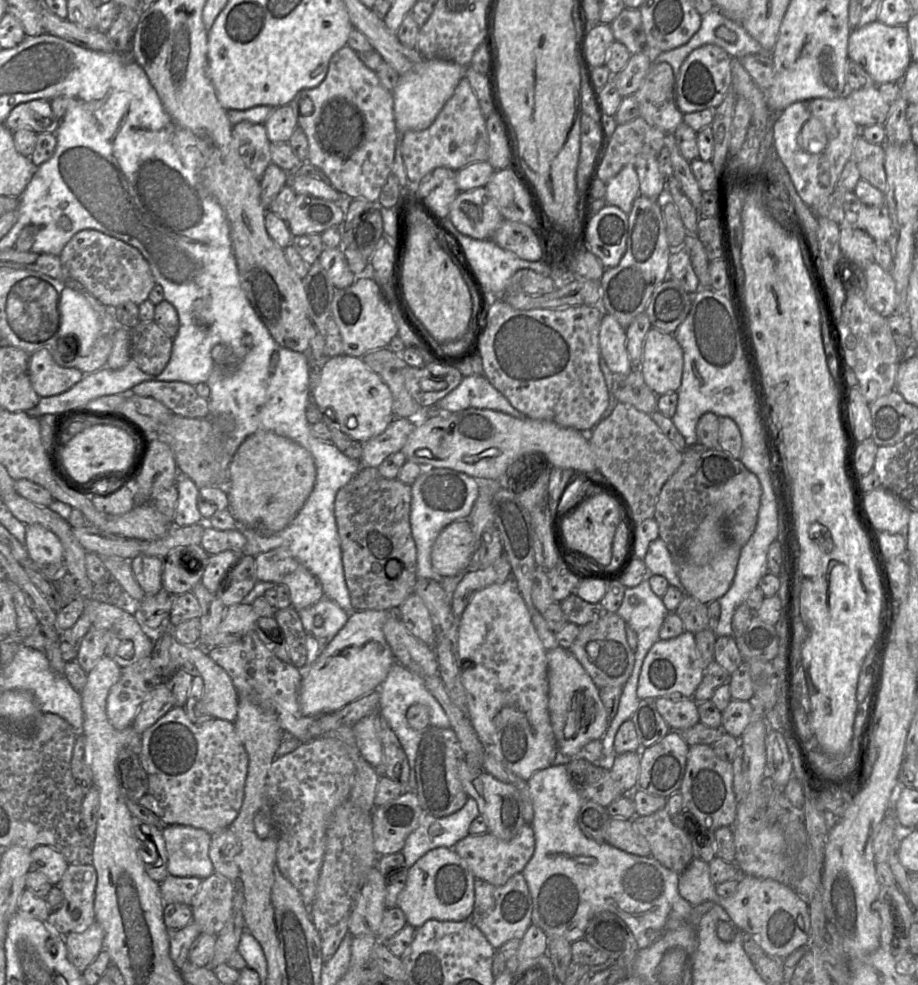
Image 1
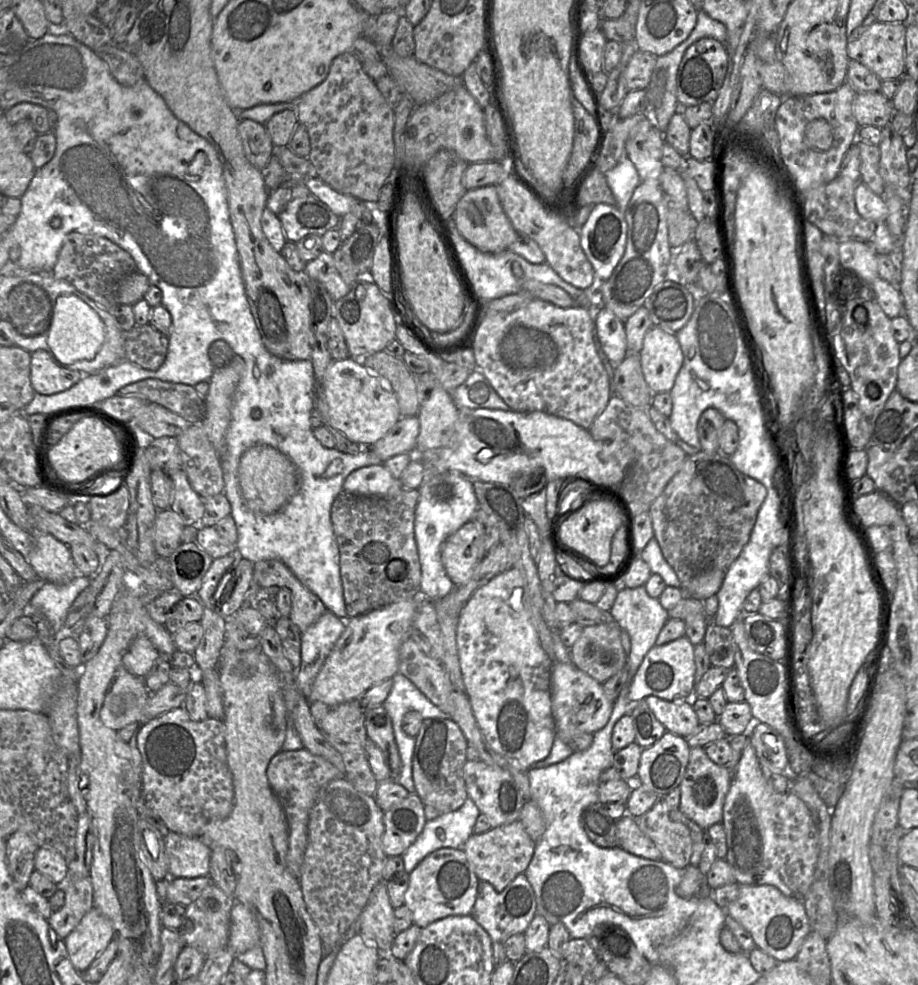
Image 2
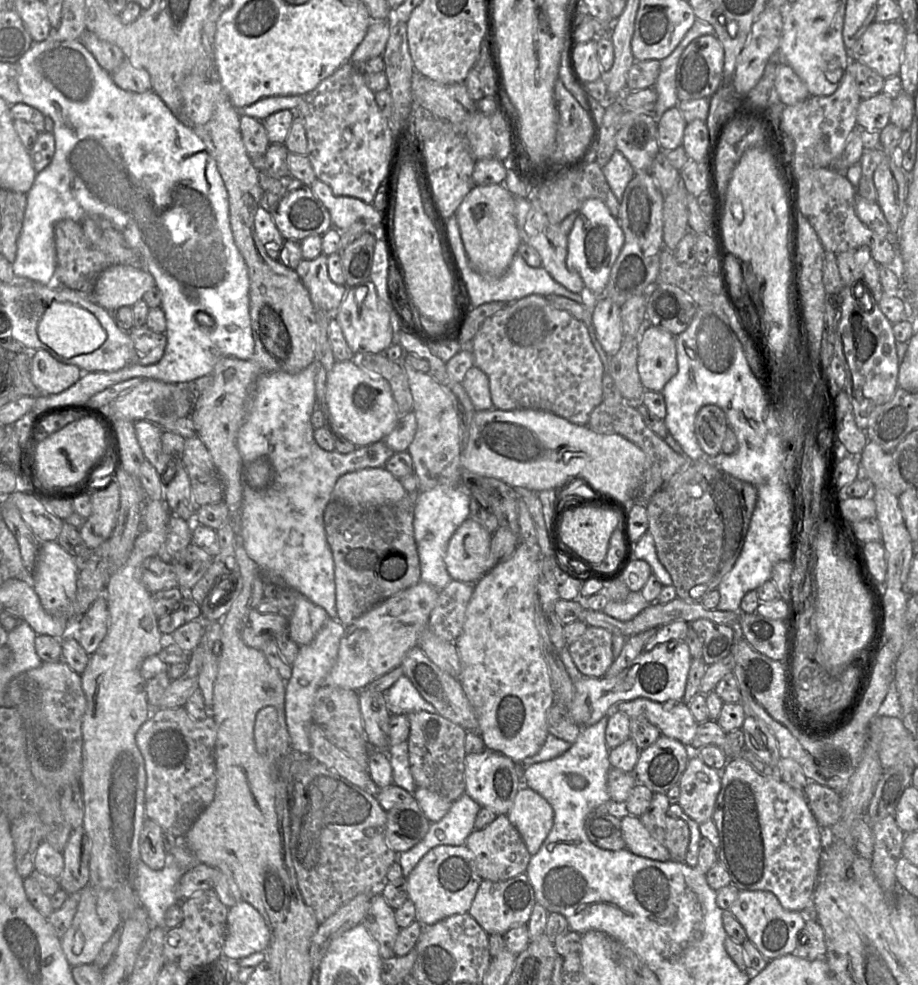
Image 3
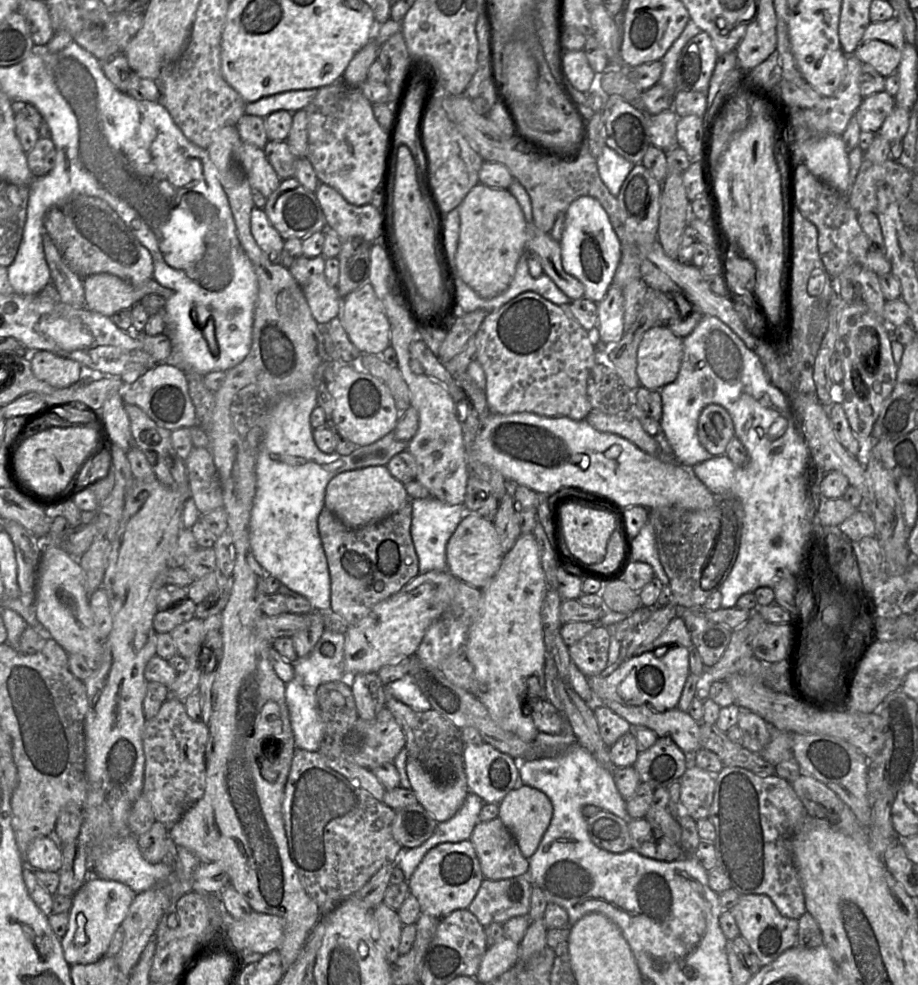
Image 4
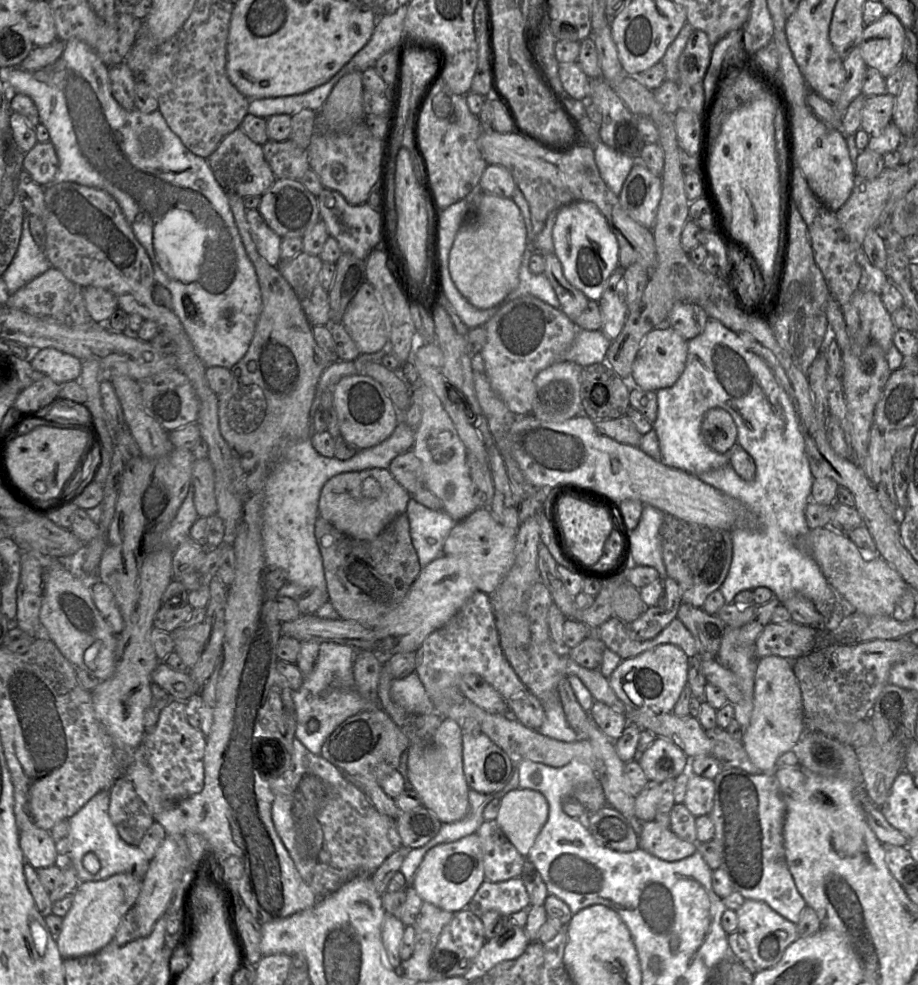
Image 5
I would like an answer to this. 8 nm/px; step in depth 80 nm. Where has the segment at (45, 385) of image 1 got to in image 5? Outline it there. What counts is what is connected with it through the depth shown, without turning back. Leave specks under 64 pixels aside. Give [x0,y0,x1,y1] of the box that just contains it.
[30,347,82,384]

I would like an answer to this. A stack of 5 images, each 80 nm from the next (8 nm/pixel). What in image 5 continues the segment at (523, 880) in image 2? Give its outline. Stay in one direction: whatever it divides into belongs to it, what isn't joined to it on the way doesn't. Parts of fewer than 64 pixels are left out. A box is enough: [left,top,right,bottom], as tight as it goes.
[467,877,530,918]

